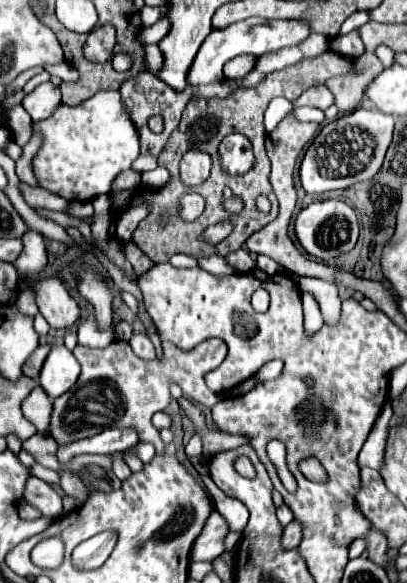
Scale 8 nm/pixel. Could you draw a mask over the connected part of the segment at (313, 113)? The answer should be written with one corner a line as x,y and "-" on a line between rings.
304,106
304,108
294,108
294,110
292,110
292,116
294,116
296,120
300,120
300,122
322,122
322,120
324,120
324,112
322,112
322,110
318,110
318,108
308,108
308,106

